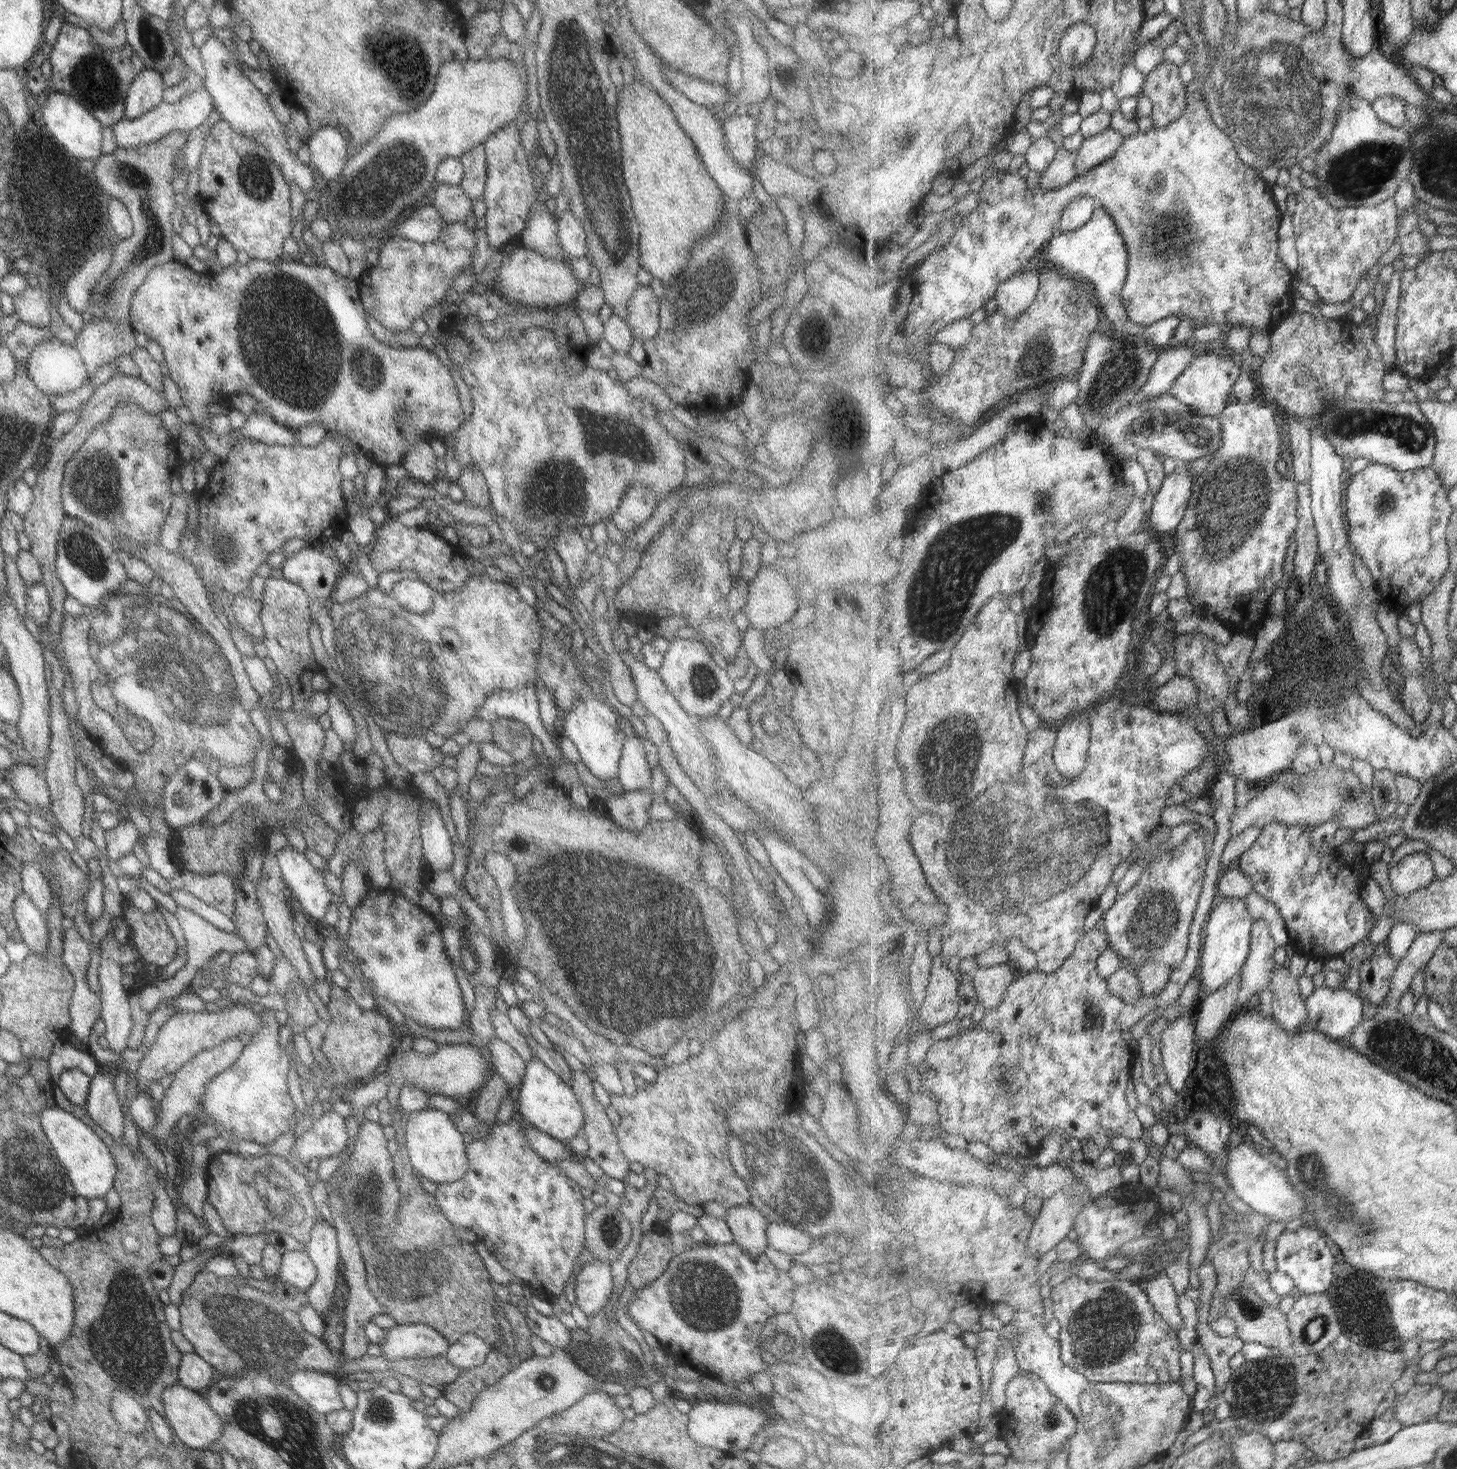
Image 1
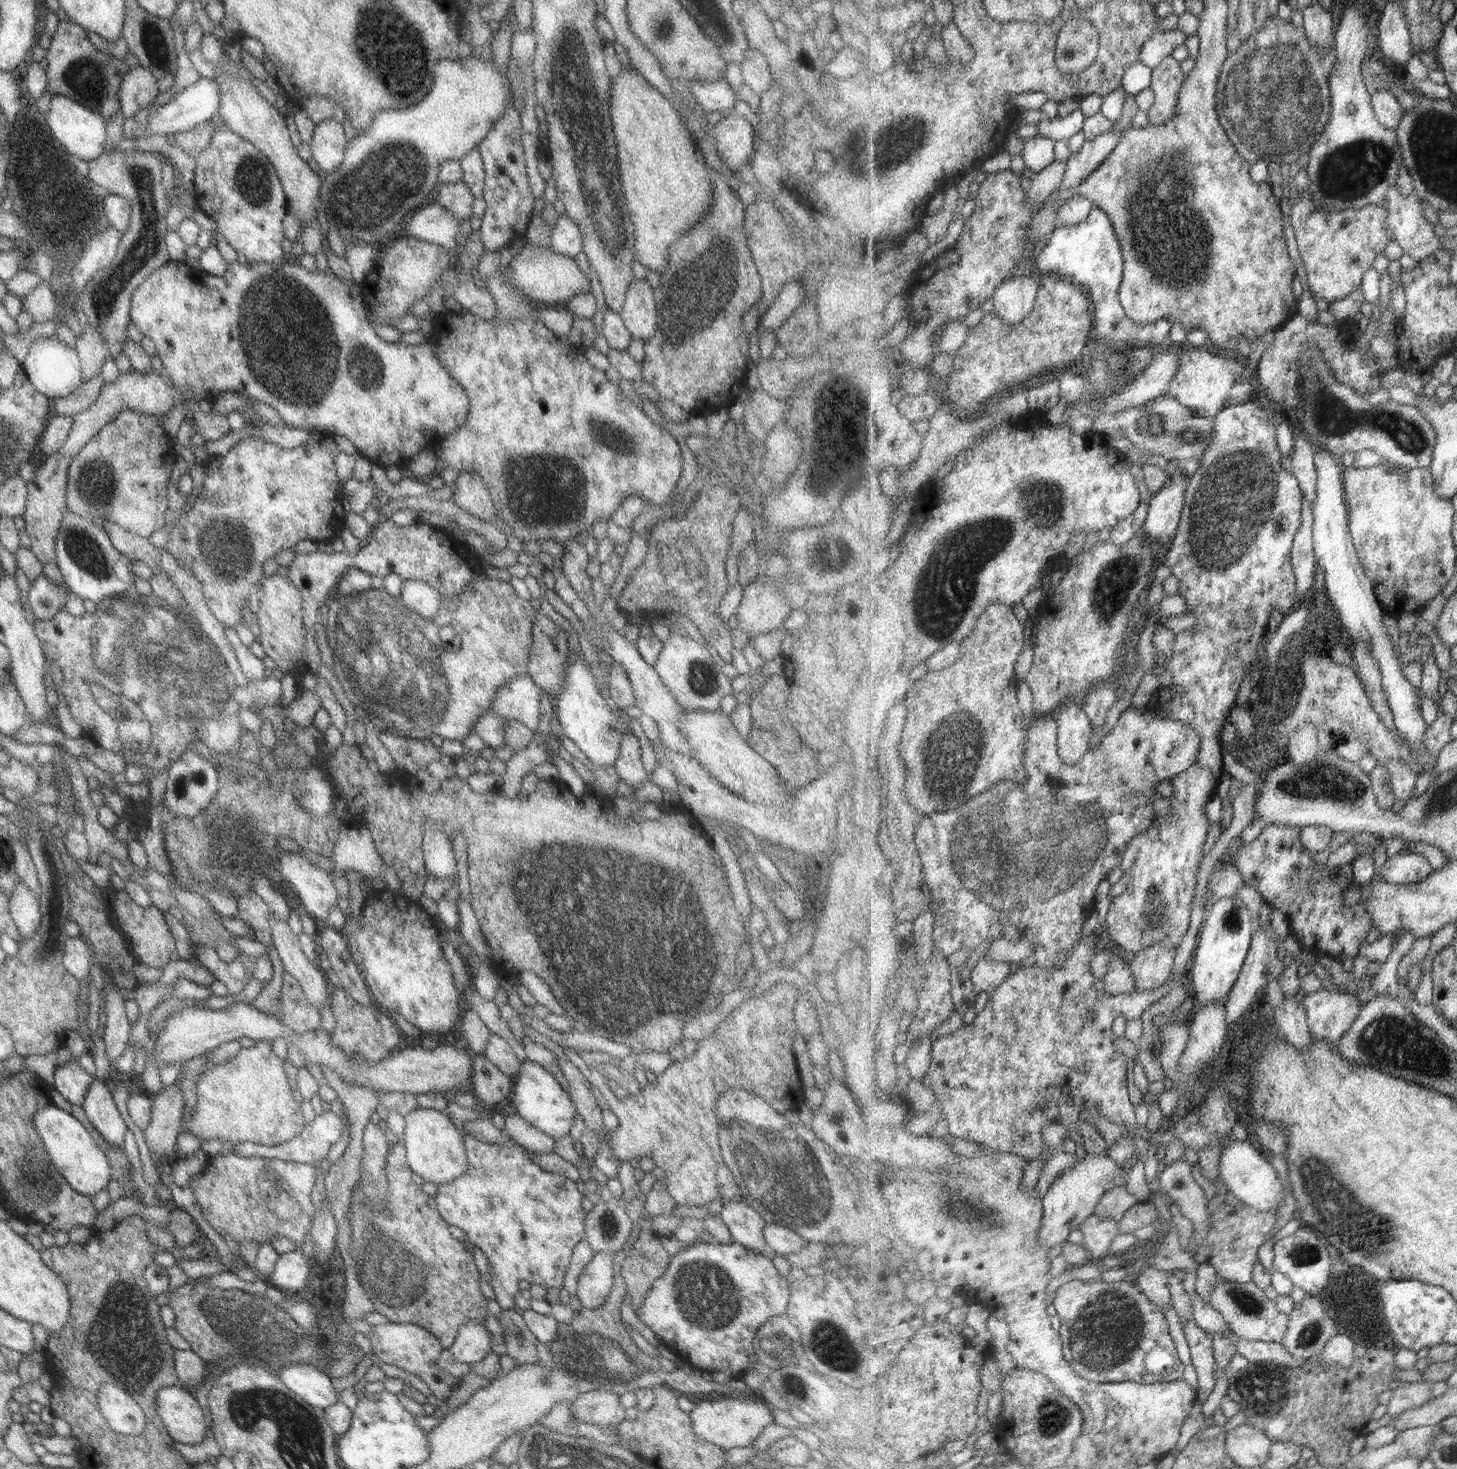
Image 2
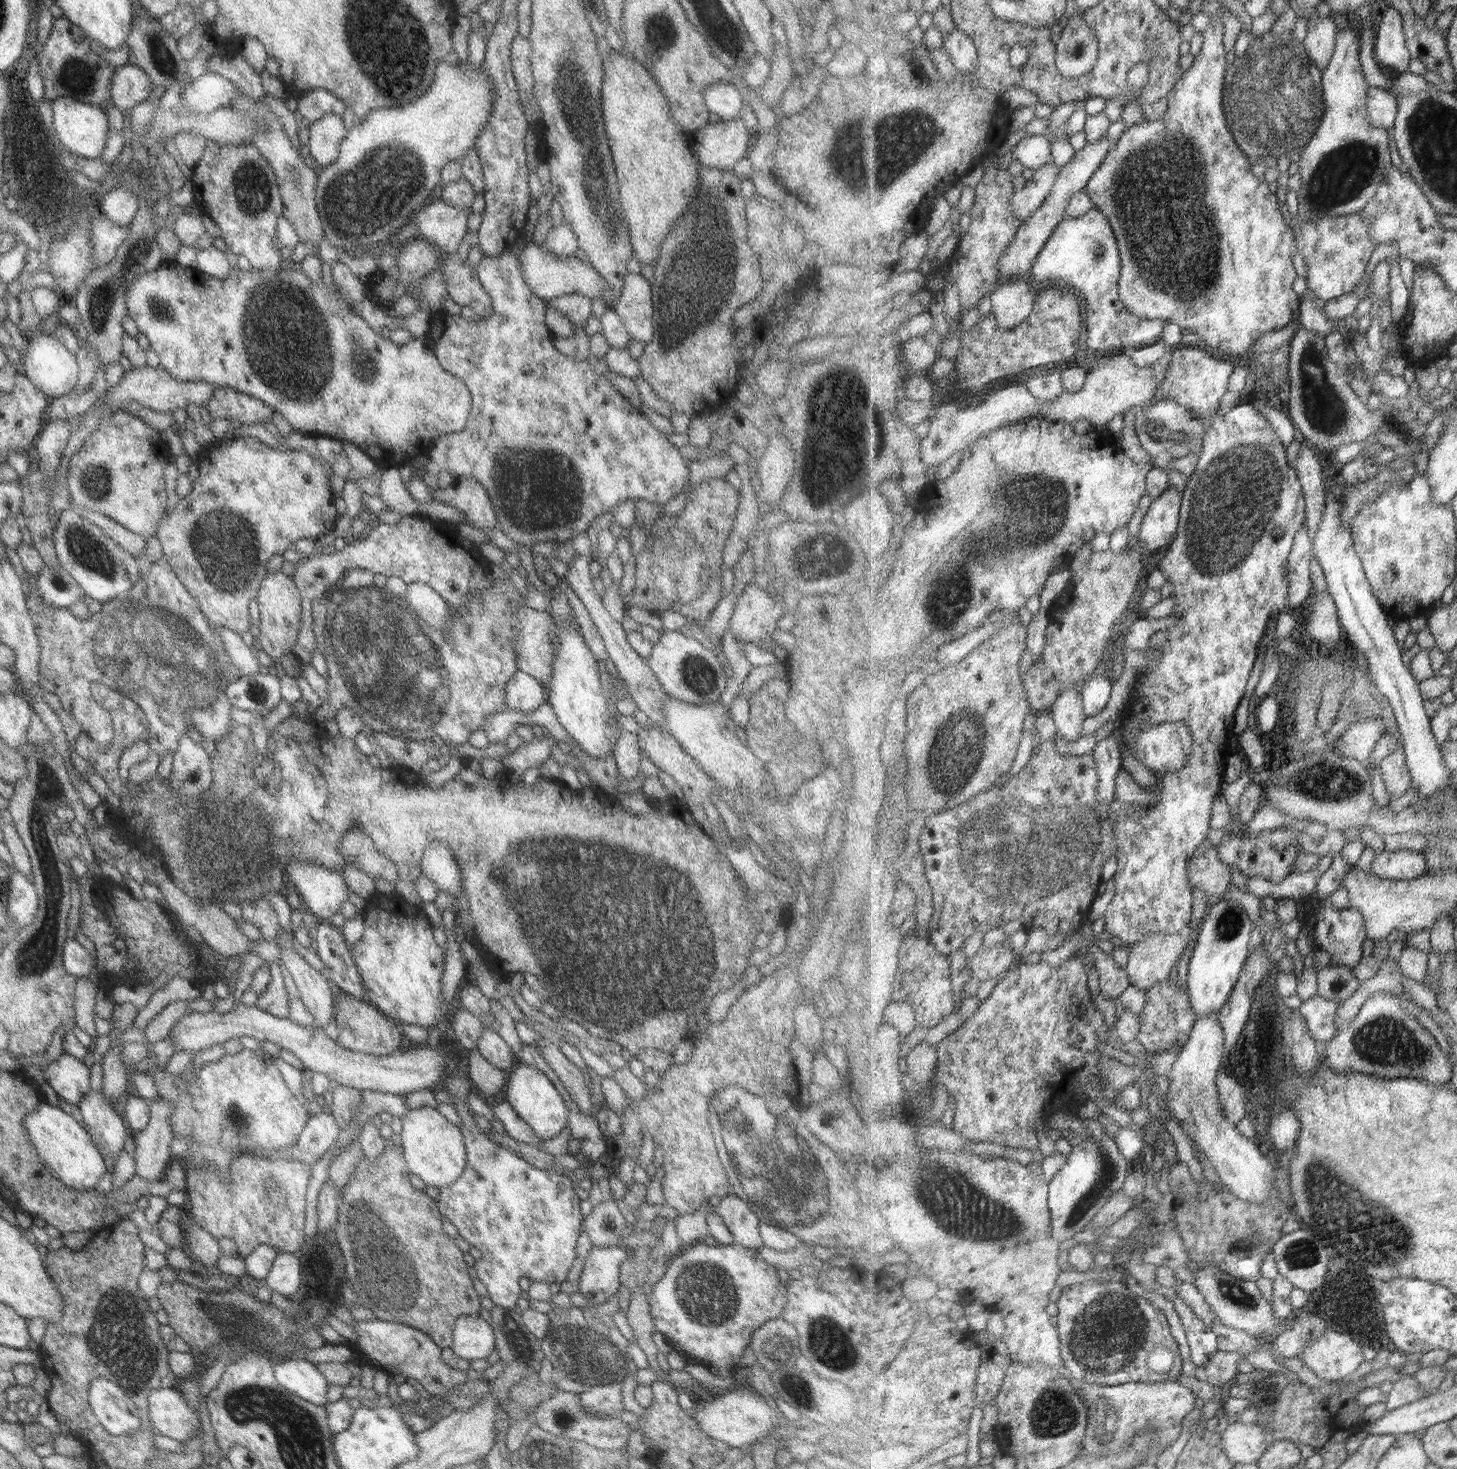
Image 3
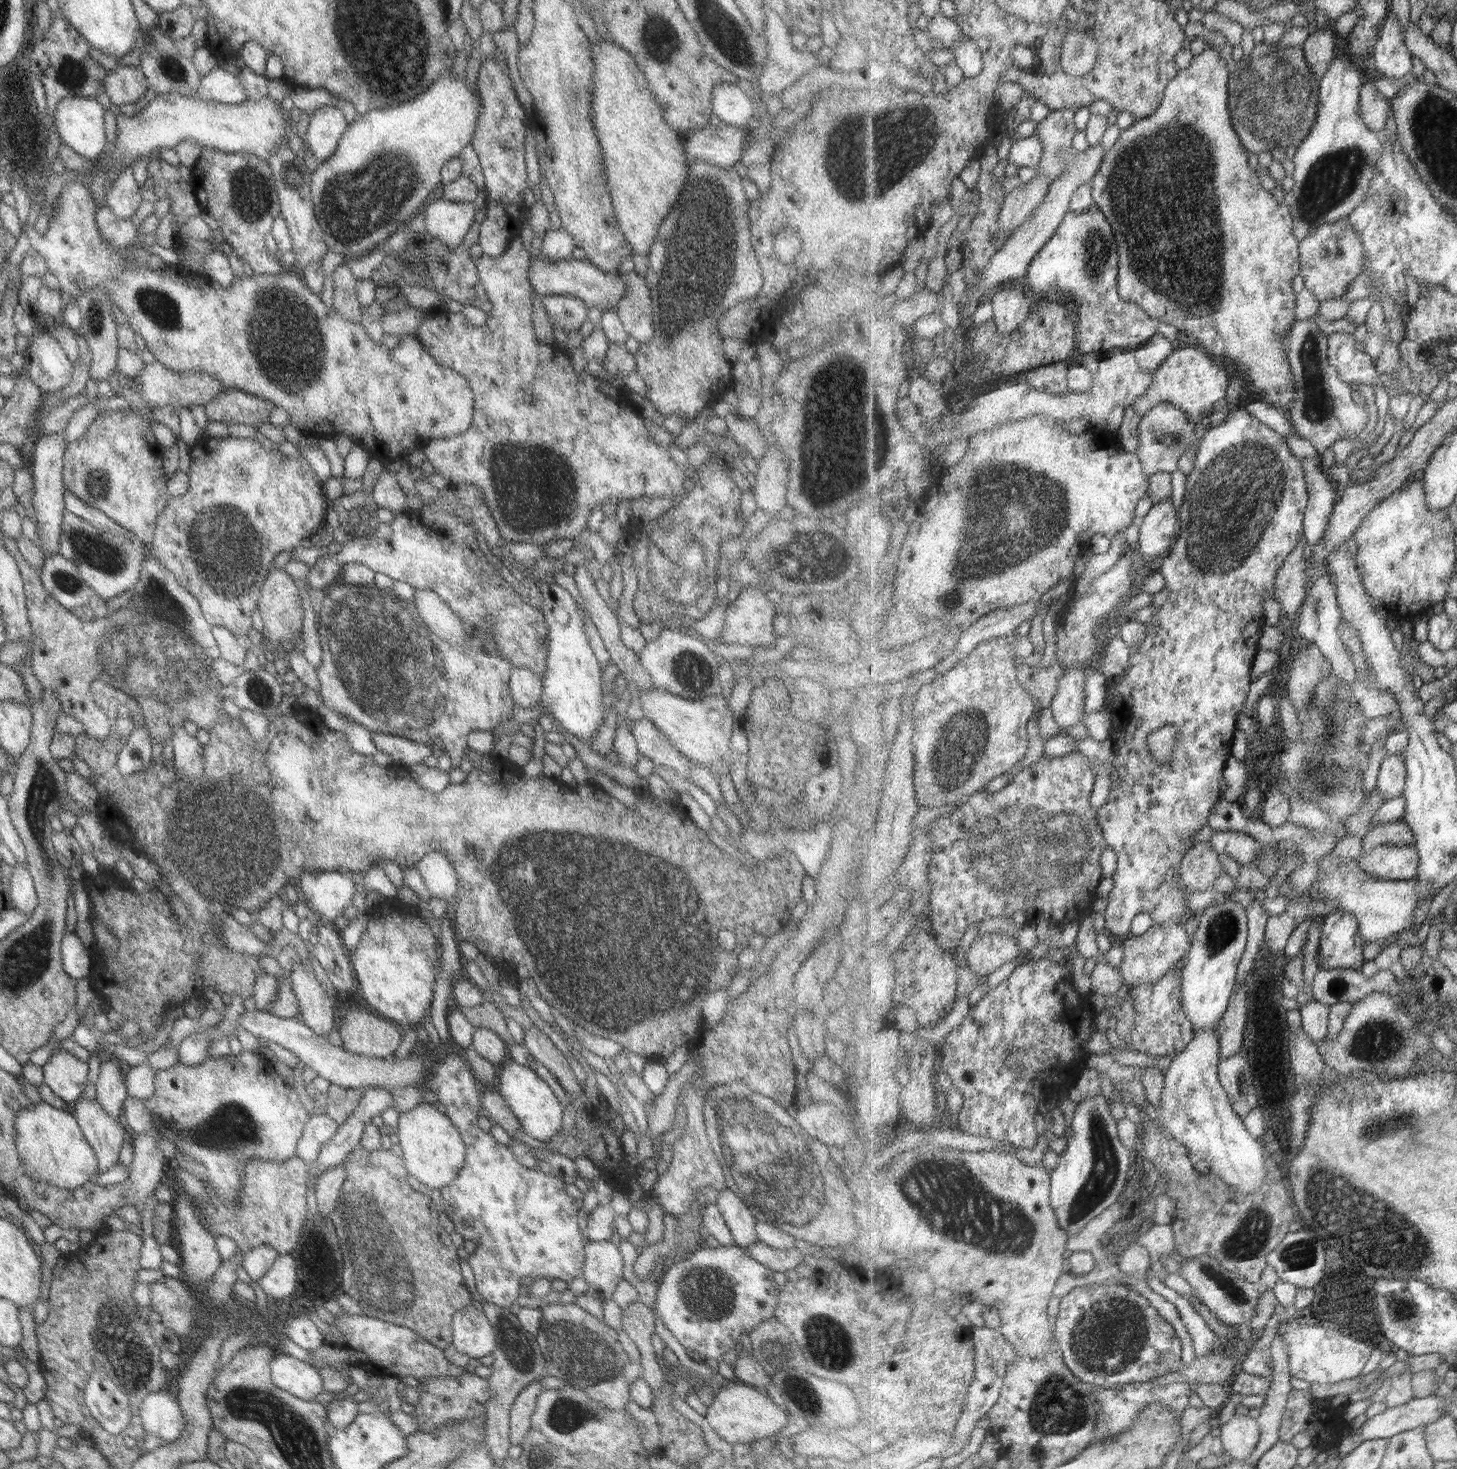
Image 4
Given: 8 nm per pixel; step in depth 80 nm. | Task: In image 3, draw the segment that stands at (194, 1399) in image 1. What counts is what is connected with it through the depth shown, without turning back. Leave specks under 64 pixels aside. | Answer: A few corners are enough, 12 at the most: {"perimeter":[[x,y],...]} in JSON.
{"perimeter":[[174,1388],[146,1397],[159,1436],[183,1443],[200,1420]]}

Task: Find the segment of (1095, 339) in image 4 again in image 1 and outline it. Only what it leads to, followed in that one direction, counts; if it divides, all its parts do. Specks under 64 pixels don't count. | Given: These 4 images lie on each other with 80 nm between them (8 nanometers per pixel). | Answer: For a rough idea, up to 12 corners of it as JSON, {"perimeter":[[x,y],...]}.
{"perimeter":[[1105,208],[1077,230],[1058,229],[1051,266],[1095,284],[1110,334],[1159,350],[1178,316],[1144,327],[1122,292],[1130,252]]}

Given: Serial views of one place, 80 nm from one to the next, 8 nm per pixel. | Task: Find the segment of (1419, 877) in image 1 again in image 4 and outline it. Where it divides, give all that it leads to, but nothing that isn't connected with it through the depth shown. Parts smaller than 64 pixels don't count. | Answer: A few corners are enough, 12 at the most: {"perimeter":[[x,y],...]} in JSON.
{"perimeter":[[1414,845],[1361,851],[1360,867],[1379,880],[1414,880]]}

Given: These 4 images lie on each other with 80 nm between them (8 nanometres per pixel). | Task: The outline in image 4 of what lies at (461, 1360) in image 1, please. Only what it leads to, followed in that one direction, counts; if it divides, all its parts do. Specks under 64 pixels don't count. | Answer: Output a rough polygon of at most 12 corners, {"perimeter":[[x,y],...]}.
{"perimeter":[[463,1306],[450,1317],[451,1345],[469,1359],[496,1347],[481,1311]]}

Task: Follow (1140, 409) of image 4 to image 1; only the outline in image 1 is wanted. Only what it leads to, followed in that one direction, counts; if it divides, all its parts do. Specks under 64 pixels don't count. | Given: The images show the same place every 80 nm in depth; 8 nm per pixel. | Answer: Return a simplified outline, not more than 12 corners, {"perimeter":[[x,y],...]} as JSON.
{"perimeter":[[1196,353],[1171,394],[1219,418],[1246,368]]}

